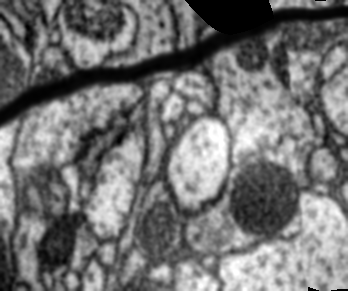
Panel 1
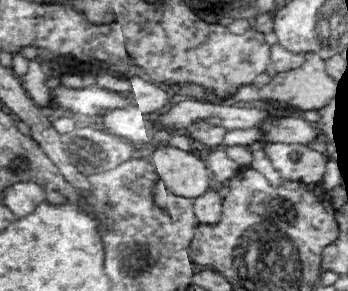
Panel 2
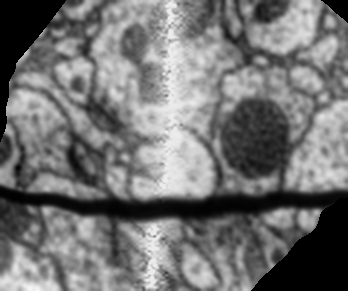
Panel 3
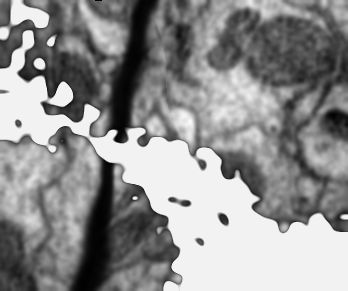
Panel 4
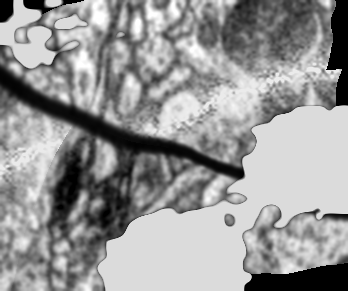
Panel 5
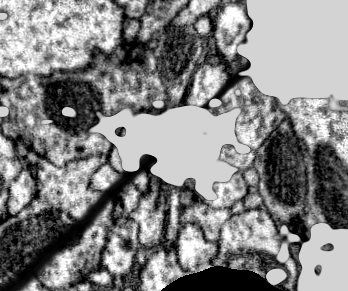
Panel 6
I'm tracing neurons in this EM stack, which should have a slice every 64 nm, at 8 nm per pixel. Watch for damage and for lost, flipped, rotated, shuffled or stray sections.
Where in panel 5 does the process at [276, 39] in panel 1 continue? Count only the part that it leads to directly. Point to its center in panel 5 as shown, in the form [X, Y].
[271, 22]

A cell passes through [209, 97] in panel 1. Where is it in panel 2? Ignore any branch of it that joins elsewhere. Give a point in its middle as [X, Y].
[207, 208]

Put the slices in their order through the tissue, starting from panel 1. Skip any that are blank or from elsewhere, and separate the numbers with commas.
1, 3, 4, 6, 2, 5

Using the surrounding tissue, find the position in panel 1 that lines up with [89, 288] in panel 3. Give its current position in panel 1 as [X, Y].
[32, 168]

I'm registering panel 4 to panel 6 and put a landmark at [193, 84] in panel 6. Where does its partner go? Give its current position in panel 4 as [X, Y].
[118, 205]

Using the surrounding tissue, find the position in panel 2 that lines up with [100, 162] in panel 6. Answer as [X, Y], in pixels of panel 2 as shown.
[191, 204]

